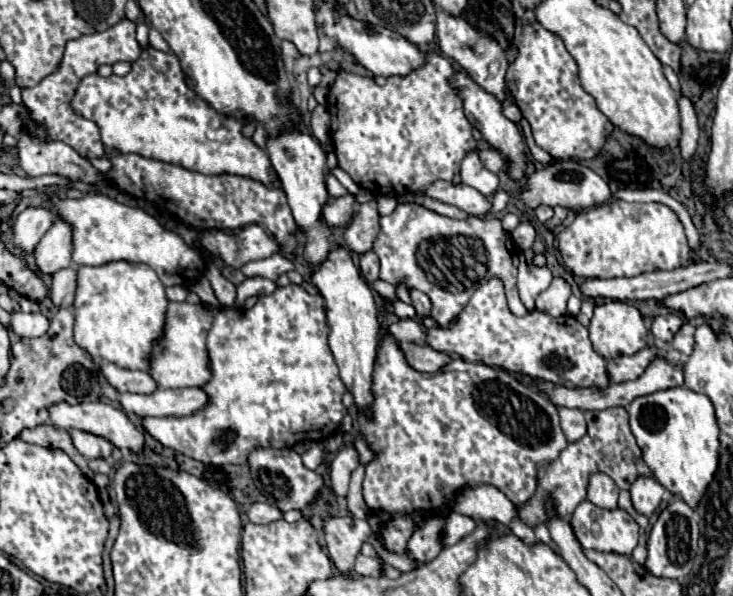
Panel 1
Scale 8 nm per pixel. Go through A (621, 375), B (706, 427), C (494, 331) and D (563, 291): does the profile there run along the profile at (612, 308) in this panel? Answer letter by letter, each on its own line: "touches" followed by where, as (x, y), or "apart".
A: touches (629, 355)
B: apart
C: touches (592, 346)
D: apart

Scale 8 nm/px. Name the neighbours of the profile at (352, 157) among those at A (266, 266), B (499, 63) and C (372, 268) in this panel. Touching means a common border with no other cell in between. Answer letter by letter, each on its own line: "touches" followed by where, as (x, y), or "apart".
A: apart
B: touches (446, 56)
C: apart

